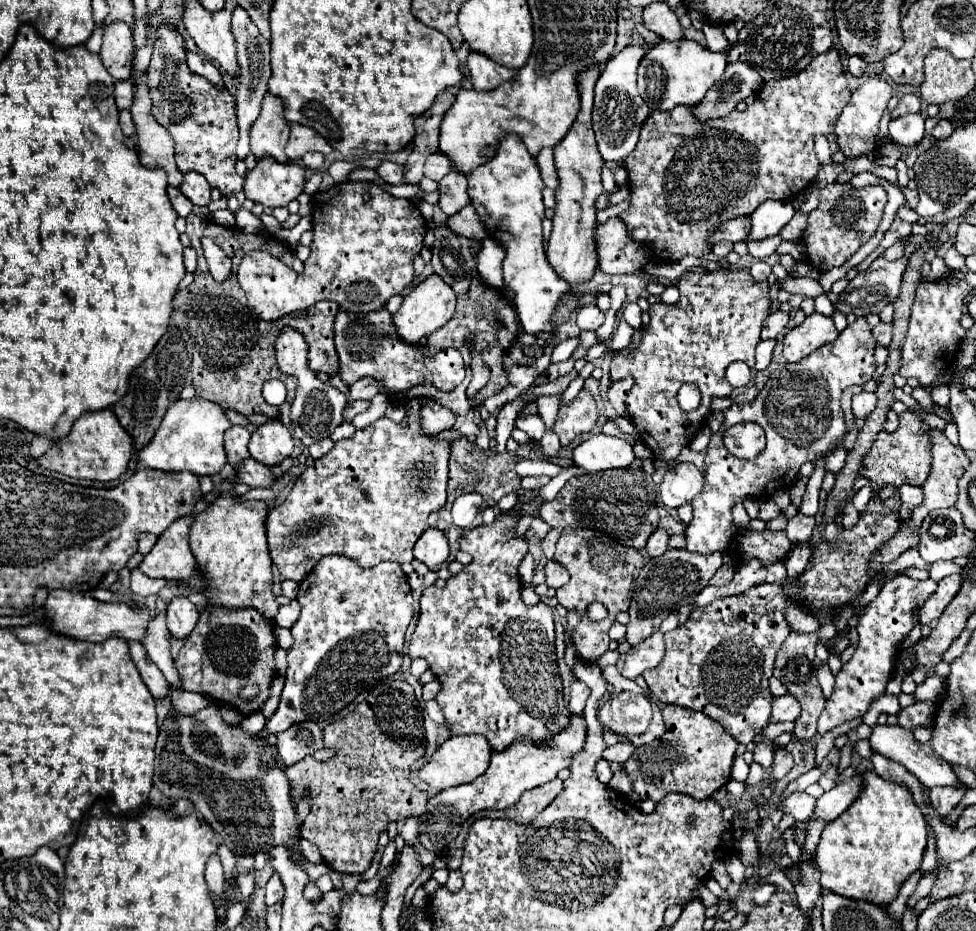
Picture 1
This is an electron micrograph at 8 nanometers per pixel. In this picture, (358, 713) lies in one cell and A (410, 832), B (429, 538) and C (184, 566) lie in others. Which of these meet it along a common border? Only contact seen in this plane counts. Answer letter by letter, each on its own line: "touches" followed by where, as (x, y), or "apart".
A: touches (412, 816)
B: apart
C: apart

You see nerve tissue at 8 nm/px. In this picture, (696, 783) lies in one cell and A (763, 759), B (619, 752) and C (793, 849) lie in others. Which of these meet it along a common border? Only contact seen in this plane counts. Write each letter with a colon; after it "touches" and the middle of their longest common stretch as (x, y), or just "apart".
A: apart
B: touches (629, 758)
C: apart

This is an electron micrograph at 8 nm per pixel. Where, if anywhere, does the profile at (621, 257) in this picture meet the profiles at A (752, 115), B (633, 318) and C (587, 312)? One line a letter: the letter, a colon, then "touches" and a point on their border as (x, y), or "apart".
A: touches (635, 240)
B: apart
C: apart

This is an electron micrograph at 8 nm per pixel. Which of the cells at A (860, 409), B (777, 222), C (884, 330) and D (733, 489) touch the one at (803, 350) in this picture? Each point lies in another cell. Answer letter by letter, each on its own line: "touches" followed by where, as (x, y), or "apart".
A: apart
B: apart
C: apart
D: touches (815, 350)

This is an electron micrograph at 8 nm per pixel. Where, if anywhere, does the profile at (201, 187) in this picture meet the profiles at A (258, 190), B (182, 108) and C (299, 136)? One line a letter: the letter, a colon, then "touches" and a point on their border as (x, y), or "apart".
A: apart
B: touches (201, 175)
C: apart

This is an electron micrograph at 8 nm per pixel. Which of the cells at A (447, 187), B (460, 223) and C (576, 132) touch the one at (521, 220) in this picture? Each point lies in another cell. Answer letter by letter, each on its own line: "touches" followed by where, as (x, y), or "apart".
A: touches (466, 190)
B: touches (480, 218)
C: touches (554, 270)

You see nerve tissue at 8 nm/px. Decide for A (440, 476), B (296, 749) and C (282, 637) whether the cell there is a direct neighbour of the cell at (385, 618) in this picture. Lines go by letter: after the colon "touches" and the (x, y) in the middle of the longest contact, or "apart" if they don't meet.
A: touches (353, 559)
B: touches (299, 722)
C: touches (292, 638)

